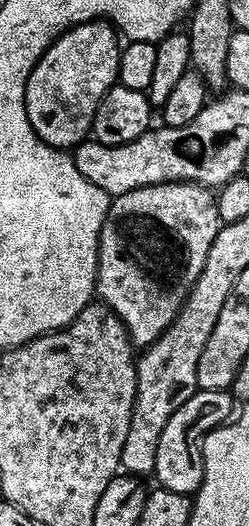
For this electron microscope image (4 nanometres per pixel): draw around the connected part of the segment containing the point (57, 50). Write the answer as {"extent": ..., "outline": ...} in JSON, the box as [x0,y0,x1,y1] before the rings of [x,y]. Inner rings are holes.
{"extent":[24,19,121,151],"outline":[[[97,19],[66,30],[38,59],[26,83],[24,106],[30,127],[47,145],[72,151],[91,134],[98,103],[117,84],[121,48],[117,30],[107,20]]]}

